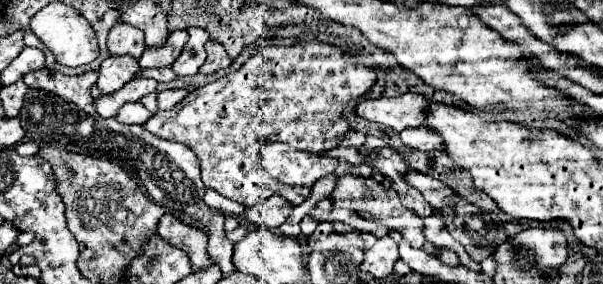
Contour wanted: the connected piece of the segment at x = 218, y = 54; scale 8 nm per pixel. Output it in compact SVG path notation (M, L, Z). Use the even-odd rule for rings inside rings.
M209 40L209 42L205 44L205 50L207 50L207 60L205 60L205 64L199 68L201 74L213 74L213 72L217 72L217 70L221 70L221 68L229 68L231 58L227 56L225 48L223 48L219 42Z

